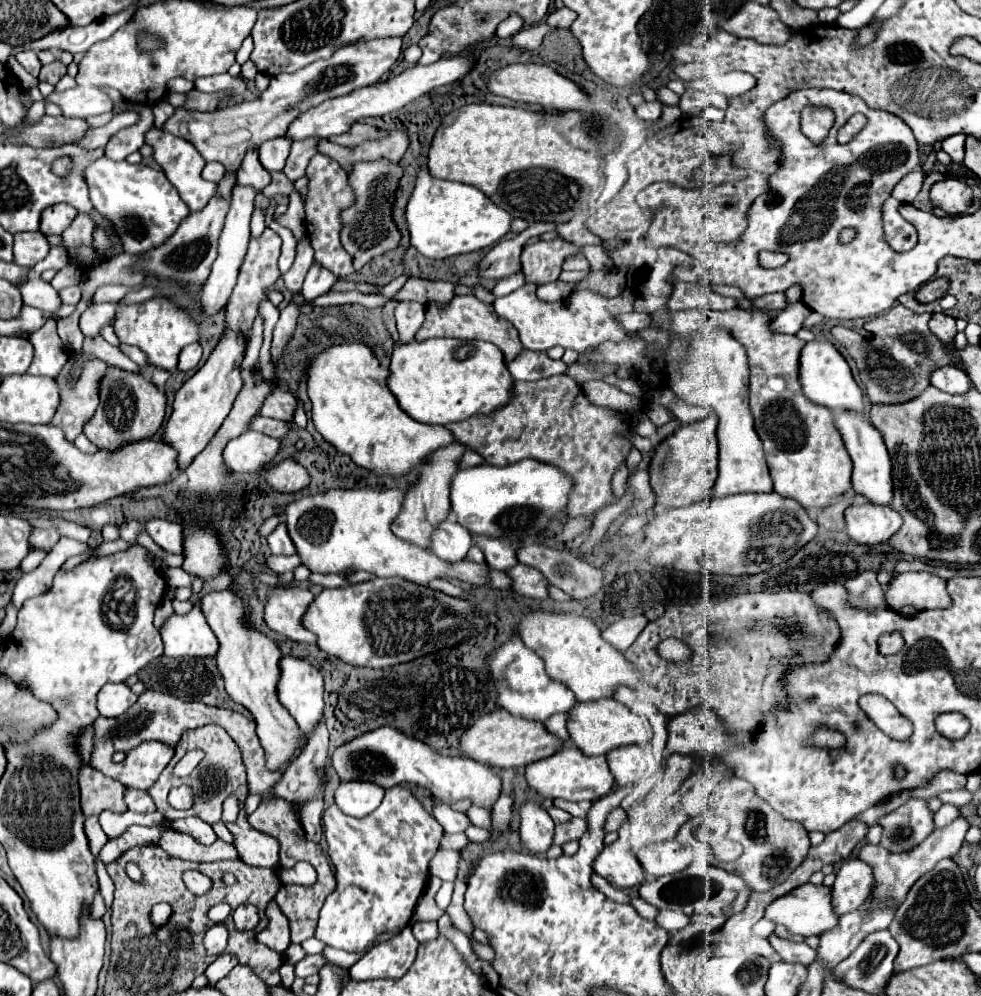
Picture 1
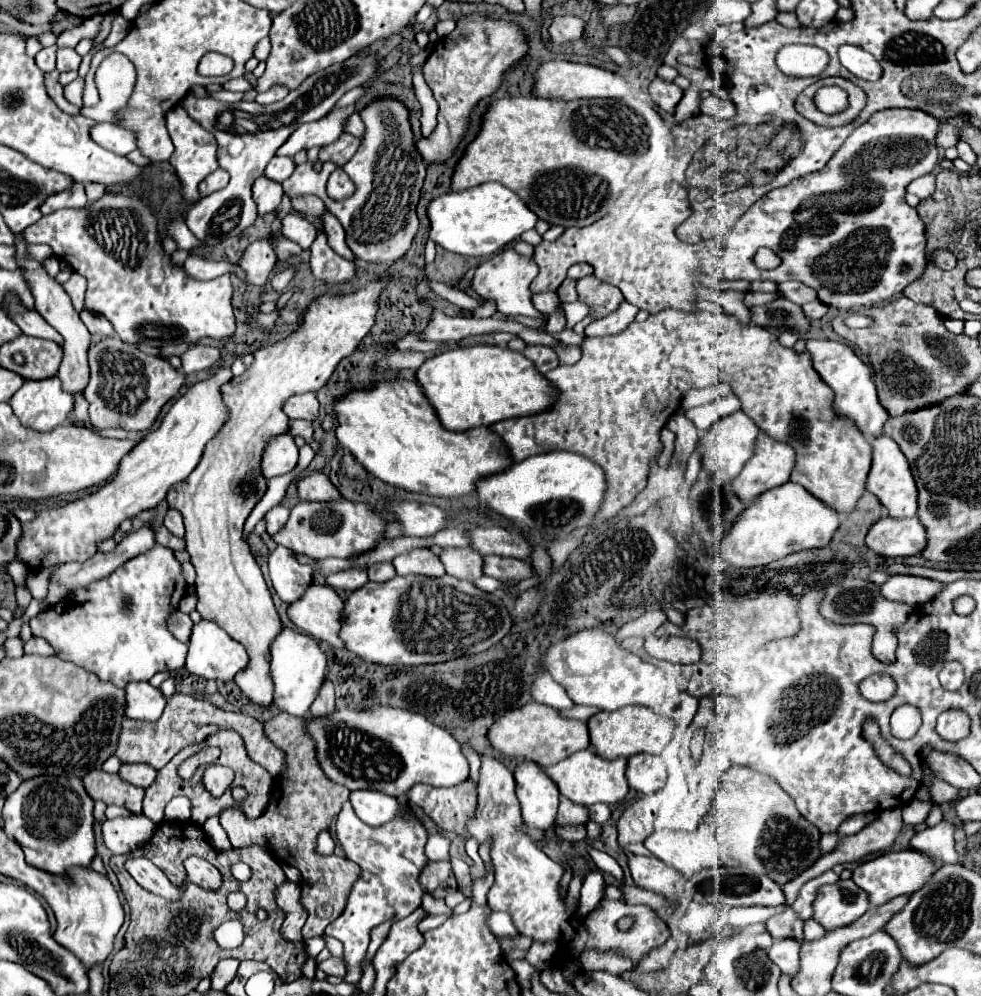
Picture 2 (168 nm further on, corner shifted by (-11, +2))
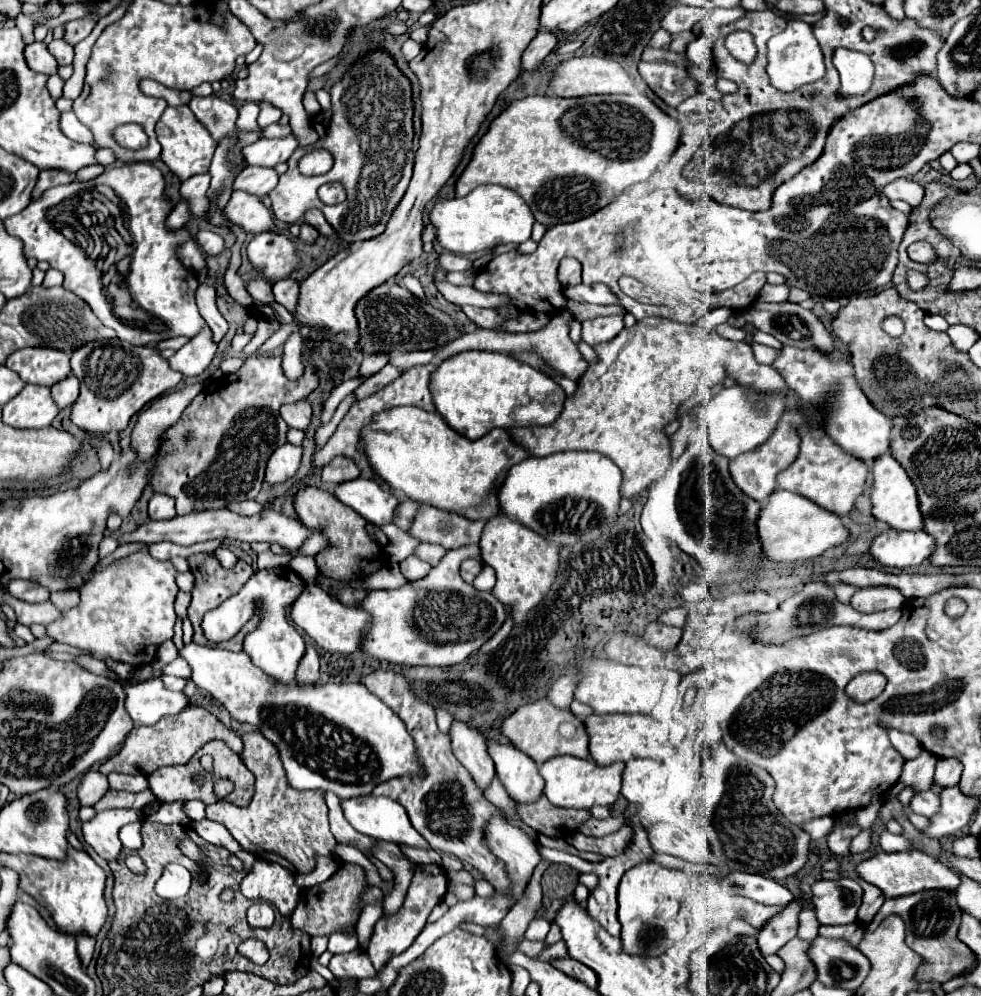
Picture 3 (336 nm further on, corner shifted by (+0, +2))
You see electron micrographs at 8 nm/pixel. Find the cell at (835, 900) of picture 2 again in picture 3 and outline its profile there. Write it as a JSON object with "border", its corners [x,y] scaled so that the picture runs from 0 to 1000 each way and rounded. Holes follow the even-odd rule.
{"border":[[[853,882],[853,886],[849,884],[835,884],[829,888],[829,910],[831,910],[831,918],[833,924],[837,928],[867,928],[874,924],[874,914],[878,910],[878,900],[880,900],[880,892],[867,884],[867,882]]]}

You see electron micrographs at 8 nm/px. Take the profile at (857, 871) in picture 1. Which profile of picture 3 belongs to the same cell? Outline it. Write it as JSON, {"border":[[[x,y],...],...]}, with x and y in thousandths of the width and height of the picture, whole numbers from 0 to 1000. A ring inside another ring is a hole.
{"border":[[[923,853],[923,855],[898,855],[886,863],[880,863],[874,869],[874,876],[880,884],[892,888],[894,892],[900,894],[902,902],[910,902],[910,900],[923,900],[923,898],[933,898],[939,894],[967,894],[967,896],[976,896],[976,890],[980,888],[980,882],[965,873],[965,869],[961,869],[959,865],[955,865],[953,861],[945,859],[943,855],[937,853]]]}

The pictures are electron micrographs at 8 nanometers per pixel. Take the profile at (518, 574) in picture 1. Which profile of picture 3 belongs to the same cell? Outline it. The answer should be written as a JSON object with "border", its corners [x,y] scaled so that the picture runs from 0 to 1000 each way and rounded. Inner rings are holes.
{"border":[[[478,560],[478,562],[474,562],[474,564],[470,566],[468,576],[470,576],[470,580],[472,580],[474,584],[482,584],[482,580],[484,580],[484,578],[490,574],[490,570],[492,570],[492,566],[490,566],[488,562]]]}

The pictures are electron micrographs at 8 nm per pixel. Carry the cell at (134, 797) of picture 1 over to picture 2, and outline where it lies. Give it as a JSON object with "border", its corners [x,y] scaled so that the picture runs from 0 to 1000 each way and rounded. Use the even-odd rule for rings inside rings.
{"border":[[[177,801],[169,809],[169,823],[192,823],[194,821],[194,803]]]}

